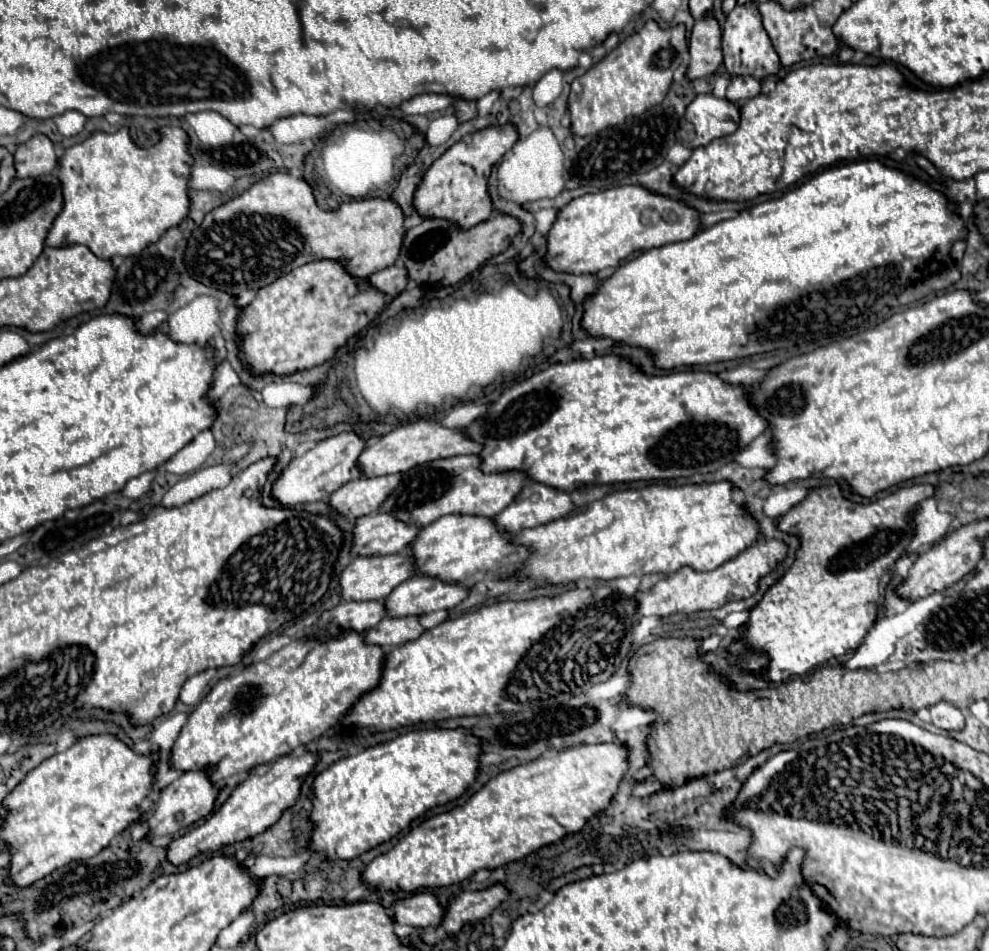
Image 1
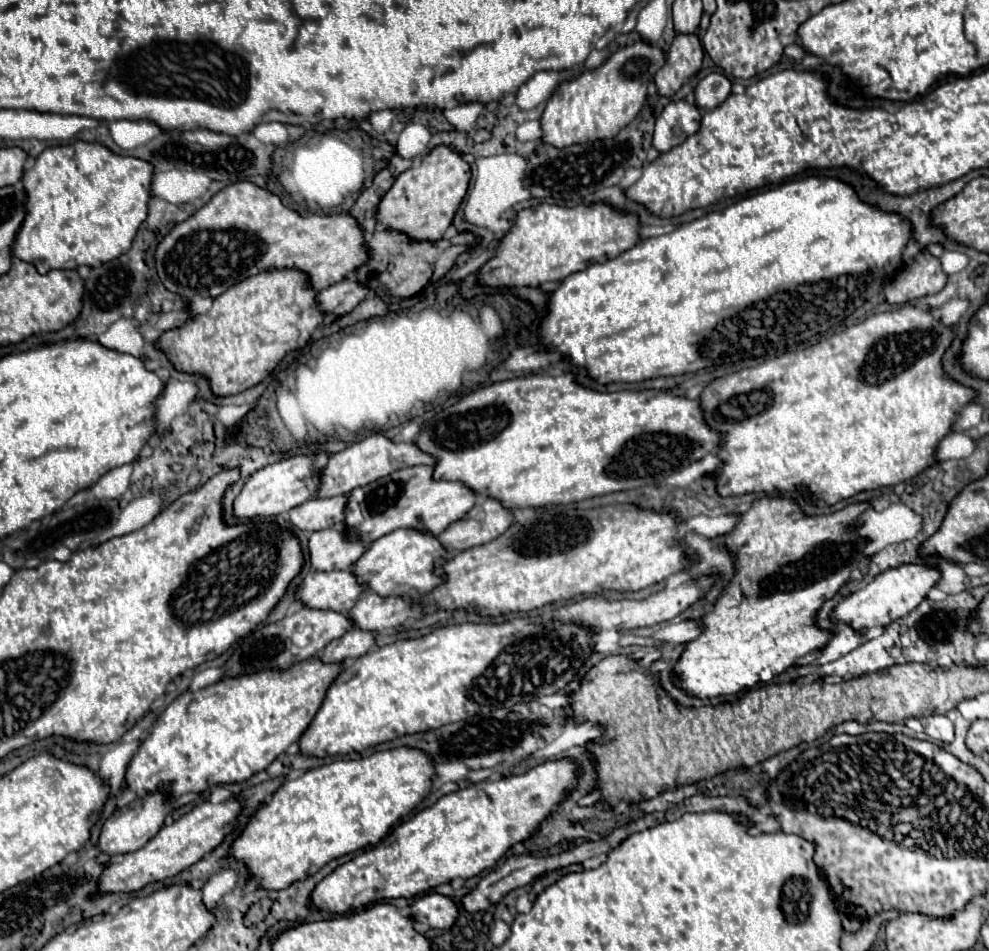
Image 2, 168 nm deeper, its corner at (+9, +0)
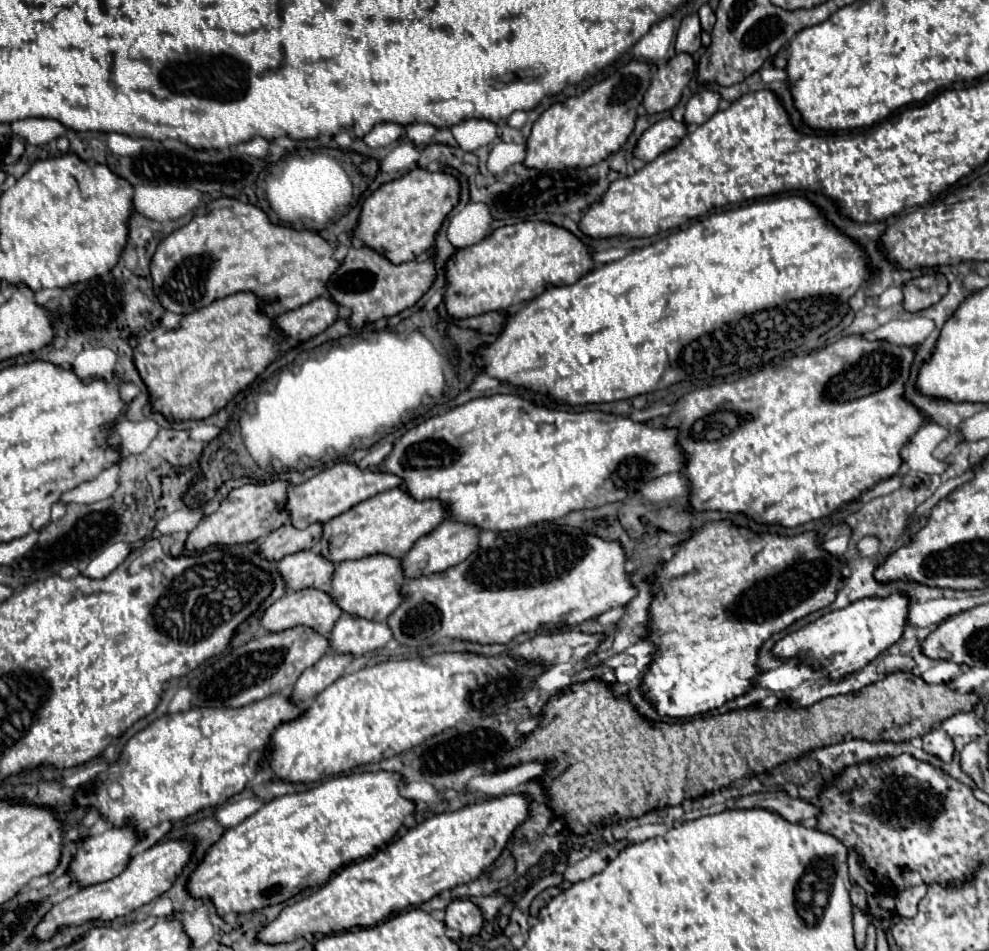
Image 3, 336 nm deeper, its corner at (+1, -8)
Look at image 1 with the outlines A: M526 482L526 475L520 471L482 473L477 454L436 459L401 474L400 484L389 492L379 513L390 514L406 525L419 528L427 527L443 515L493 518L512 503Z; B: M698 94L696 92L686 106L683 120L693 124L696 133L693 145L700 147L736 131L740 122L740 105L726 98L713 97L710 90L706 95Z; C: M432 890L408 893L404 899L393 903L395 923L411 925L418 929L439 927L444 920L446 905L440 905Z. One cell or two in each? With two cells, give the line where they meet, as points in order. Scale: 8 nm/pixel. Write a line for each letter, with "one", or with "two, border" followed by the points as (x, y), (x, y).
A: one
B: one
C: one

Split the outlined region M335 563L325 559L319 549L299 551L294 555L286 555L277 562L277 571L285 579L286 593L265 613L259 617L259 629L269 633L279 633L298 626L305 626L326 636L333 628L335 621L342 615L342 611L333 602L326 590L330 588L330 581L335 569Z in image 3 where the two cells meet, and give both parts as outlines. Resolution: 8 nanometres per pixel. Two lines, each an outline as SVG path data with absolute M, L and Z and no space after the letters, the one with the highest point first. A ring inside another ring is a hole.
M319 549L299 551L286 555L277 562L277 571L285 579L286 591L313 588L326 591L335 569L335 563L325 559Z
M307 588L302 591L286 591L271 607L265 609L265 613L259 617L259 629L269 633L279 633L298 626L305 626L326 636L333 628L335 621L342 615L342 611L333 602L326 591Z

